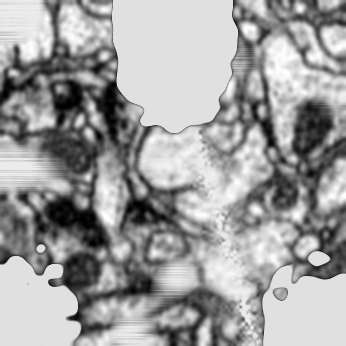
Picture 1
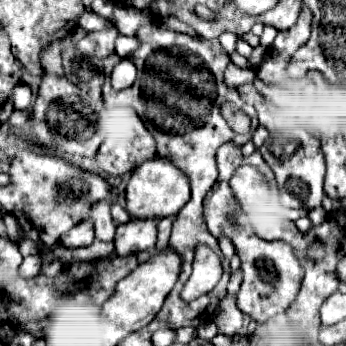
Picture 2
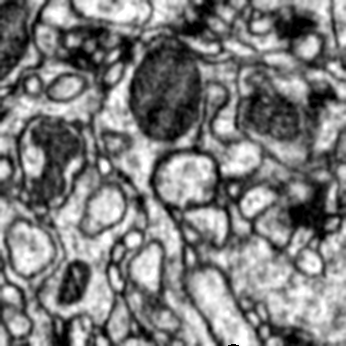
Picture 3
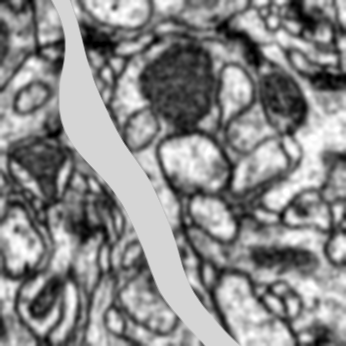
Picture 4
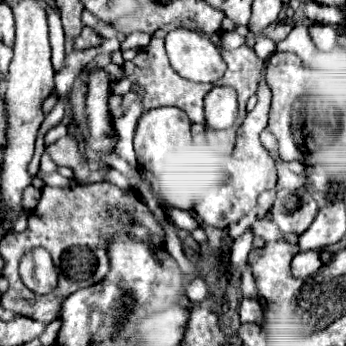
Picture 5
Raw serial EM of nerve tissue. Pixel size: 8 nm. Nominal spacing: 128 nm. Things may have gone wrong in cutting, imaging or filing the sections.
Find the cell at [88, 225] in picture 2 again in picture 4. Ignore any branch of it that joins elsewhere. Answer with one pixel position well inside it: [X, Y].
[309, 210]

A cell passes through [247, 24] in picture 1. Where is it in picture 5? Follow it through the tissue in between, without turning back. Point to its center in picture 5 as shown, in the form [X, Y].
[231, 41]

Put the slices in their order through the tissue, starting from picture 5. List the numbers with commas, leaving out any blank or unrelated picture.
5, 1, 4, 3, 2

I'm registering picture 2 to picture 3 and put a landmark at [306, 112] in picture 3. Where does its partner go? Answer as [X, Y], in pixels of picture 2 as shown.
[41, 114]

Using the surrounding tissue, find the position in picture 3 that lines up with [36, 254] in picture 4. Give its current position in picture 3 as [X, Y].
[42, 253]

